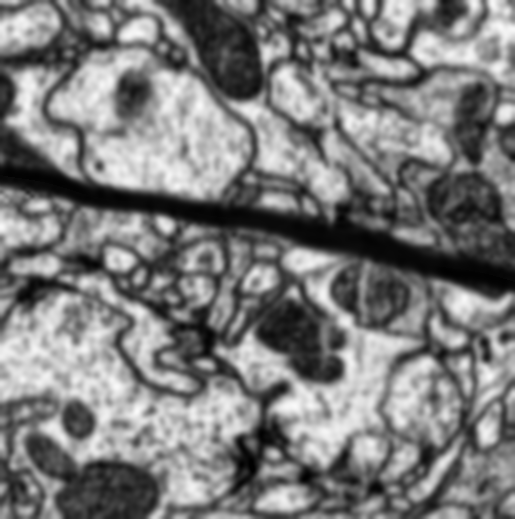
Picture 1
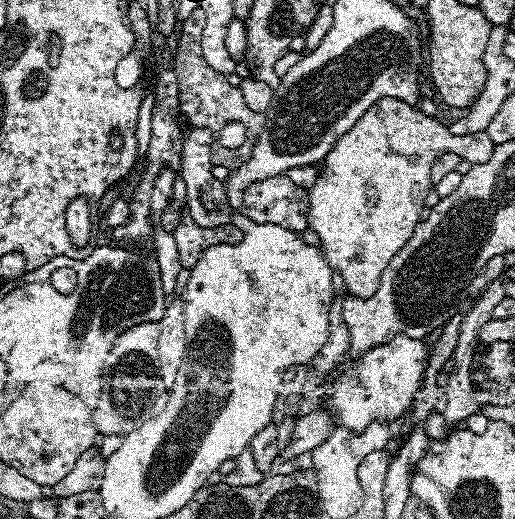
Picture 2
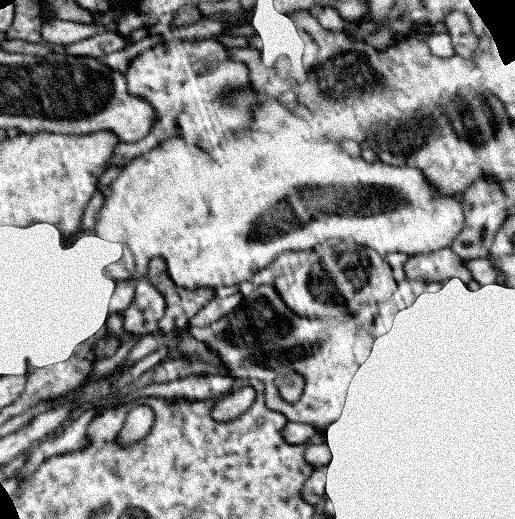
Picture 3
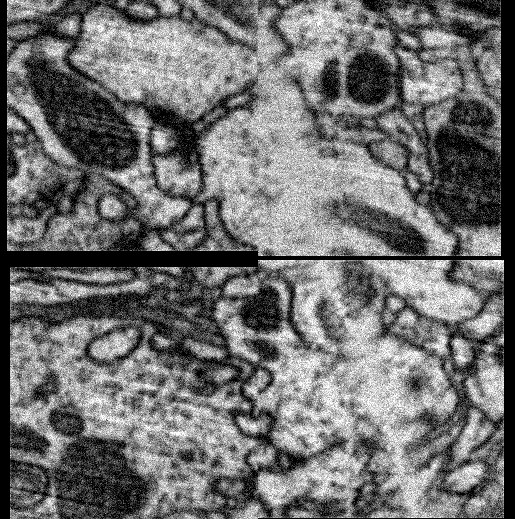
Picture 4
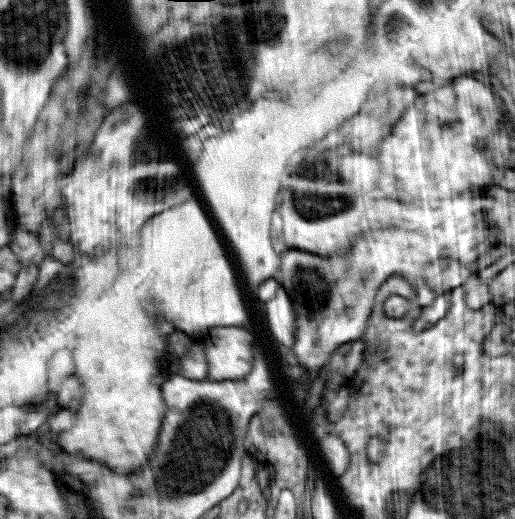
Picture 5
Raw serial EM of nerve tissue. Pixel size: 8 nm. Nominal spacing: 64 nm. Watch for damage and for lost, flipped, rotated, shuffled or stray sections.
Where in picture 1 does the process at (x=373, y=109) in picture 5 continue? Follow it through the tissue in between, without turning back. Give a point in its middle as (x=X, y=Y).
(x=461, y=367)

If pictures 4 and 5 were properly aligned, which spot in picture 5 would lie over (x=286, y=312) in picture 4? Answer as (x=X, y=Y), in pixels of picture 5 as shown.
(x=313, y=256)

